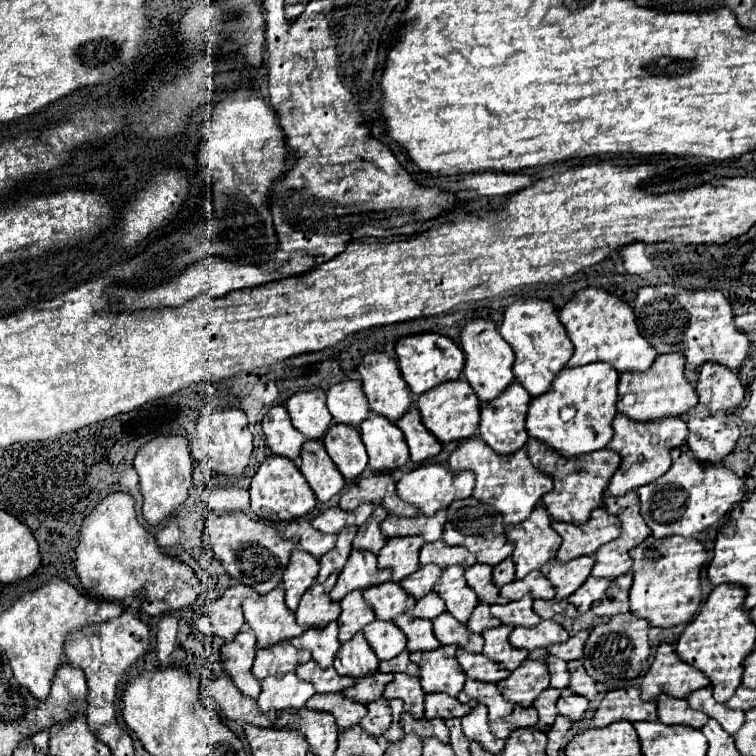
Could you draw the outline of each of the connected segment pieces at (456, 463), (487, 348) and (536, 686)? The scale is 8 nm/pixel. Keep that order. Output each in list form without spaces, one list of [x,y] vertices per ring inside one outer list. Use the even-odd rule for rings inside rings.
[[[466,439],[450,455],[448,465],[454,471],[470,469],[476,473],[474,497],[486,501],[488,505],[494,505],[502,513],[506,525],[516,525],[524,521],[532,513],[536,503],[542,499],[542,495],[552,489],[552,479],[530,463],[526,449],[520,449],[512,455],[498,455],[482,439]]]
[[[474,319],[466,323],[466,327],[460,333],[460,347],[464,351],[464,377],[472,385],[480,401],[490,401],[498,397],[514,381],[514,373],[512,373],[514,351],[502,339],[492,319]]]
[[[526,659],[506,679],[498,683],[504,697],[510,697],[516,705],[532,705],[536,697],[550,685],[550,671],[546,661]]]

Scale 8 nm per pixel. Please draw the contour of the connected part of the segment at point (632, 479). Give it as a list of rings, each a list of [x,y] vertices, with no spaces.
[[[616,413],[612,421],[612,429],[614,429],[614,437],[610,439],[608,449],[614,449],[622,457],[622,463],[618,471],[612,475],[612,481],[608,485],[608,493],[614,495],[634,491],[664,475],[672,465],[670,451],[682,447],[688,437],[688,427],[682,417],[666,417],[656,421],[632,421],[622,413]]]

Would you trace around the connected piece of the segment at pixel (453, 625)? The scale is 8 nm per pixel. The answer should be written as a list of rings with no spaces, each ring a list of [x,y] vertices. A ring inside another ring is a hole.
[[[448,611],[438,615],[434,621],[434,635],[442,645],[456,643],[462,649],[470,649],[474,653],[480,653],[484,647],[484,637],[470,633],[464,623],[458,623],[454,617],[450,617]]]

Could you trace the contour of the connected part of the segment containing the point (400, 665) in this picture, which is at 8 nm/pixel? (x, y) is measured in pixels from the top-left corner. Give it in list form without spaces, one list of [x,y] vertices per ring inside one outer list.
[[[404,649],[398,657],[394,657],[390,661],[380,661],[380,667],[378,669],[382,673],[408,673],[408,675],[418,675],[418,665],[412,663],[408,659],[408,655],[410,655],[410,651]]]

